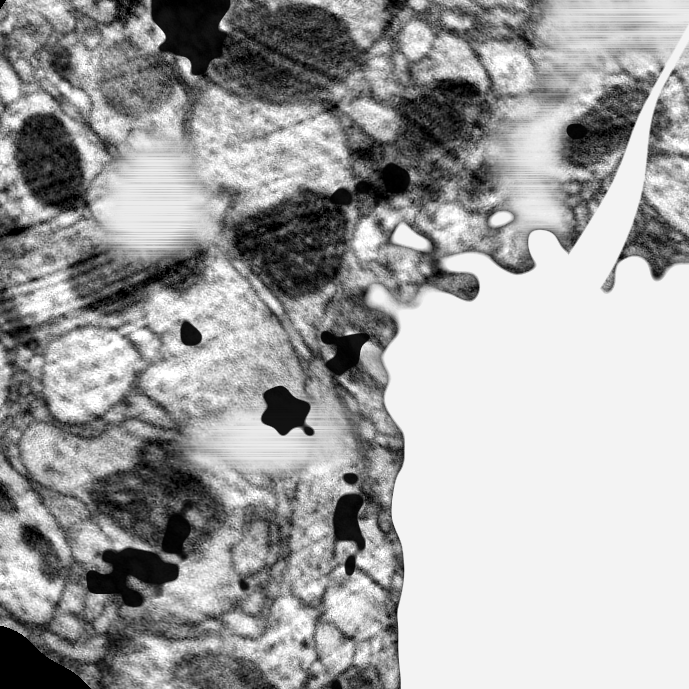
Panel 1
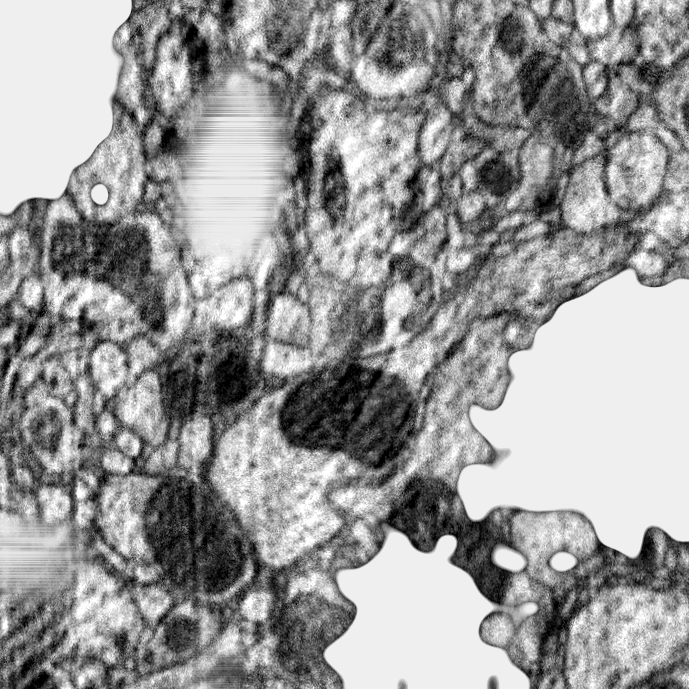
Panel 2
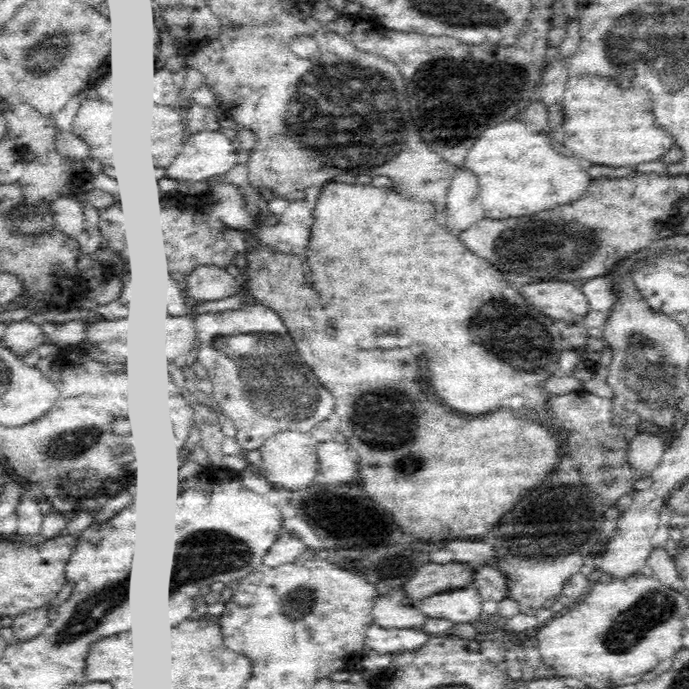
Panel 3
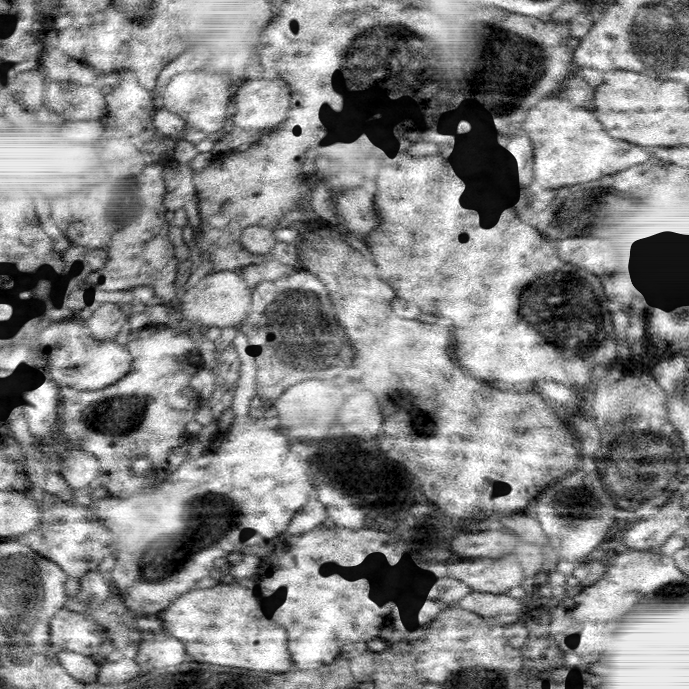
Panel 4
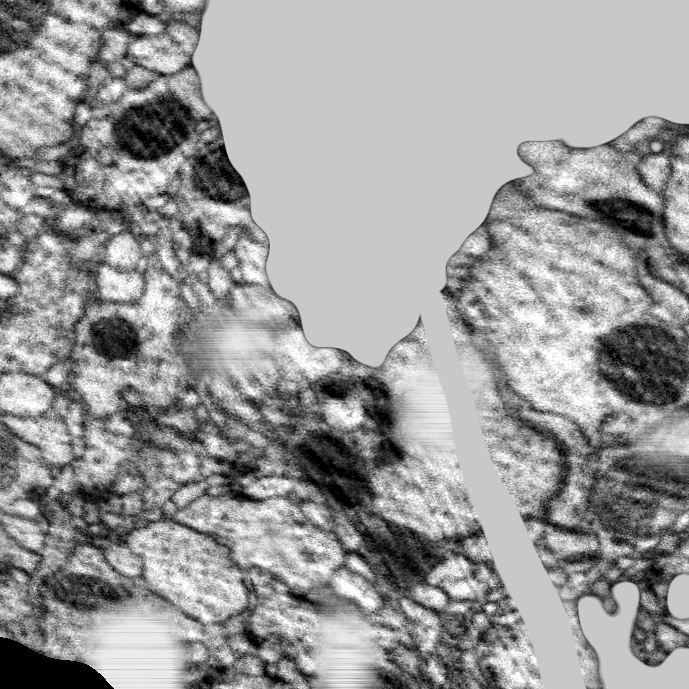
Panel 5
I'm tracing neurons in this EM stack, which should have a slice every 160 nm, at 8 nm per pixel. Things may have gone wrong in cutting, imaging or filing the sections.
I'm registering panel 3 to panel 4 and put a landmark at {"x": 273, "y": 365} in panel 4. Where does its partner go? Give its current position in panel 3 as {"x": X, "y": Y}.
{"x": 244, "y": 411}

